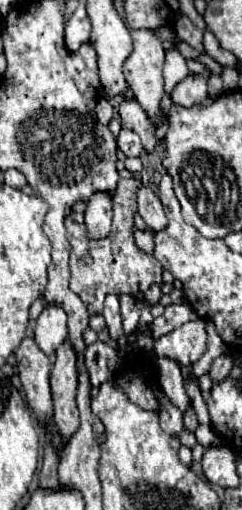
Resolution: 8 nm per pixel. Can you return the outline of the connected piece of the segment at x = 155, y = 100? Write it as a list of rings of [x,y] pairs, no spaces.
[[[163,27],[159,31],[131,31],[135,49],[123,65],[123,73],[125,73],[129,89],[133,91],[135,99],[141,103],[141,107],[147,111],[147,115],[155,123],[161,121],[159,103],[161,103],[161,97],[163,97],[163,75],[161,75],[161,71],[163,71],[163,63],[165,63],[165,51],[161,47],[161,41],[167,39],[167,37],[173,37],[173,35],[175,35],[175,31],[169,29],[169,27]]]

